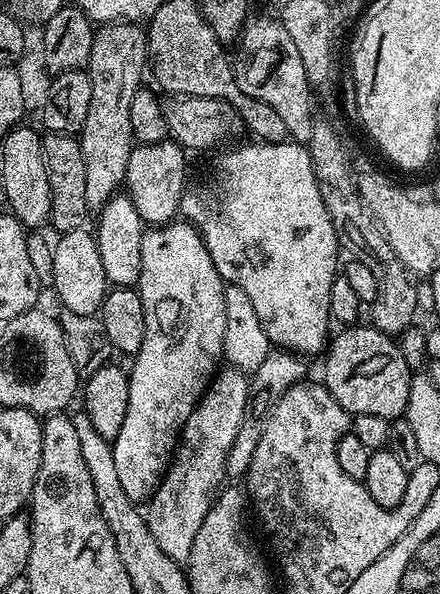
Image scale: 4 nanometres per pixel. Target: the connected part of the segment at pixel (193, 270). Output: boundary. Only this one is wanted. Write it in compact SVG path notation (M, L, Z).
M173 220L144 232L138 289L142 308L146 312L146 340L142 349L131 359L130 381L133 387L130 404L126 404L126 420L122 420L122 432L111 439L122 492L126 492L126 496L137 504L143 504L151 494L153 497L157 493L180 431L218 373L220 353L224 350L224 334L229 333L228 307L224 305L226 283L220 277L218 268L214 268L214 260L210 260L201 231L180 221Z

